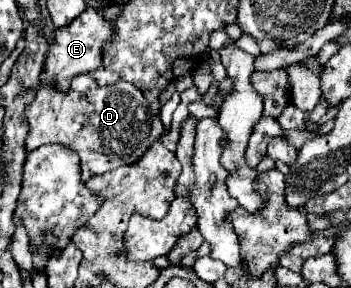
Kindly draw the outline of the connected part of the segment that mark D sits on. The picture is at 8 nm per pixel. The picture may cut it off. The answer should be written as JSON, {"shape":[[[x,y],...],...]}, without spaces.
{"shape":[[[80,74],[78,78],[74,78],[74,82],[70,82],[68,92],[48,84],[48,86],[40,86],[36,92],[34,102],[30,102],[26,106],[26,120],[28,120],[28,138],[26,138],[26,150],[36,150],[44,144],[66,144],[72,150],[76,150],[80,154],[80,162],[82,162],[82,180],[88,182],[92,176],[96,174],[106,174],[122,164],[130,164],[136,162],[150,146],[156,138],[160,138],[164,134],[164,126],[160,122],[160,116],[152,114],[150,102],[144,98],[144,92],[138,90],[136,86],[130,86],[130,90],[126,90],[122,86],[122,94],[110,94],[106,88],[102,88],[92,76],[88,74]]]}

